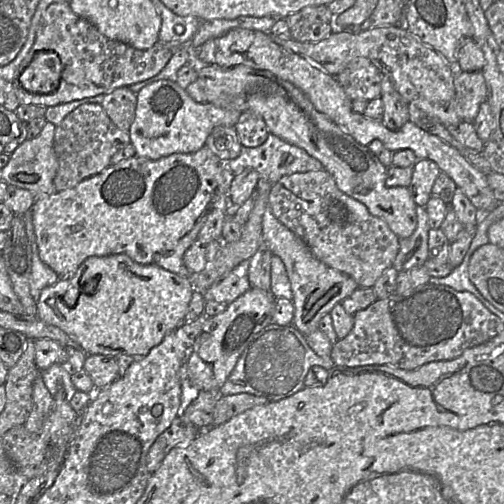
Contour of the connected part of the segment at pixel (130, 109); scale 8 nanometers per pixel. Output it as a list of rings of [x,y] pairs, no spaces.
[[[128,87],[115,89],[104,96],[101,106],[117,128],[129,132],[135,117],[137,93]]]

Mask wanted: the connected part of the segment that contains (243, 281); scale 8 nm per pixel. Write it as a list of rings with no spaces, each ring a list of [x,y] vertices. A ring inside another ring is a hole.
[[[250,261],[237,265],[225,278],[209,287],[204,293],[205,301],[213,300],[230,304],[251,288],[248,279]]]

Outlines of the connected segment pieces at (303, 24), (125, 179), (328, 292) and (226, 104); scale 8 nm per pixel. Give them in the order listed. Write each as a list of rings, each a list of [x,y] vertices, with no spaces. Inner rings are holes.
[[[327,6],[303,8],[285,20],[289,26],[290,37],[298,42],[319,42],[336,29],[335,16]]]
[[[207,145],[195,153],[174,153],[158,160],[133,156],[109,165],[73,188],[34,201],[31,213],[40,259],[60,278],[72,277],[89,257],[113,254],[126,254],[141,265],[156,265],[189,277],[183,256],[197,239],[207,215],[218,199],[228,196],[235,176],[226,161],[216,156]]]
[[[269,205],[262,218],[262,244],[281,258],[285,265],[293,293],[293,325],[304,336],[318,330],[322,317],[328,315],[335,305],[341,304],[359,287],[352,277],[319,261],[300,237],[274,217]]]
[[[199,65],[197,81],[204,89],[207,103],[242,114],[256,114],[263,118],[269,133],[305,150],[319,160],[346,195],[364,204],[369,212],[387,223],[399,238],[409,238],[417,226],[416,208],[408,187],[385,185],[387,167],[323,113],[296,86],[264,70],[239,65],[222,68]]]

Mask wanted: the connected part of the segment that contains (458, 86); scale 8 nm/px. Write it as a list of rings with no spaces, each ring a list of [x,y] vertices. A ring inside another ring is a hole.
[[[457,71],[454,78],[456,111],[462,121],[473,122],[480,105],[487,101],[487,87],[481,71]]]

